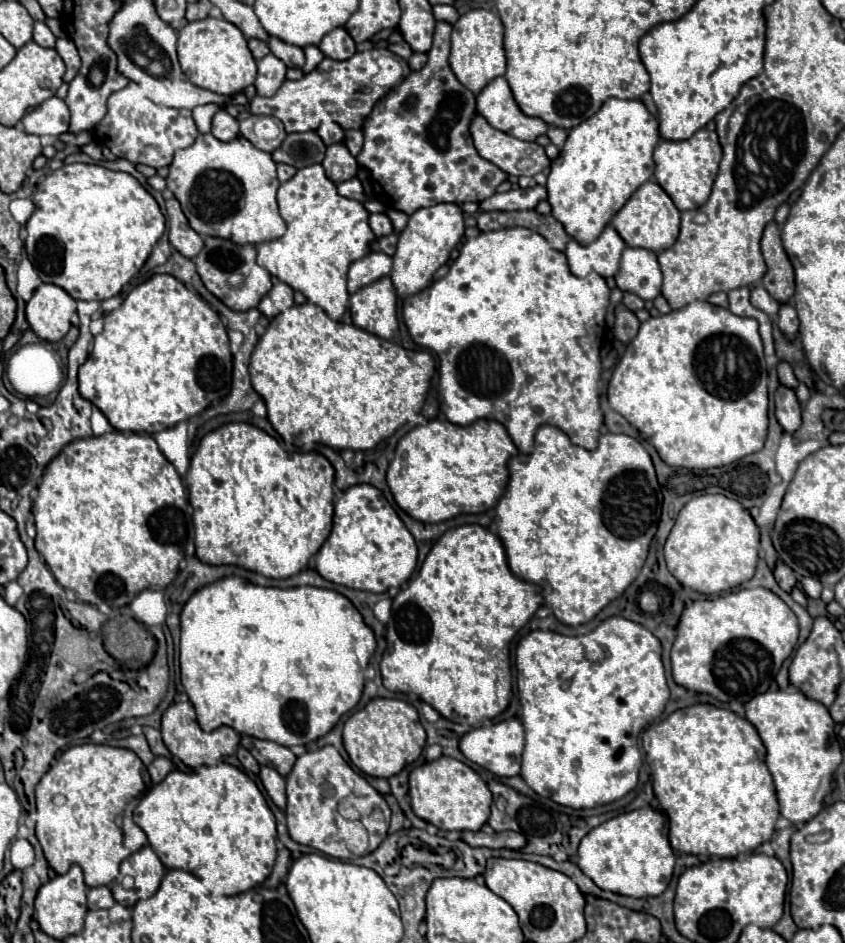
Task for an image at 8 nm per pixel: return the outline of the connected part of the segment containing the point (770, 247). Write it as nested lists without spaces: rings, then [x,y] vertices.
[[[769,222],[765,226],[763,238],[761,238],[761,254],[767,264],[767,272],[763,276],[765,290],[779,302],[789,302],[795,292],[795,276],[793,266],[783,250],[779,226],[775,222]]]

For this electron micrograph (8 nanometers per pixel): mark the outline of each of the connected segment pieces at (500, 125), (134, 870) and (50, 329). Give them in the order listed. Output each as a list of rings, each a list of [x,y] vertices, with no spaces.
[[[505,78],[491,80],[477,94],[477,112],[497,130],[507,132],[519,140],[535,140],[547,132],[547,124],[539,118],[525,116],[507,84]]]
[[[143,846],[141,850],[125,858],[125,862],[121,864],[121,876],[125,874],[135,878],[135,888],[123,890],[121,884],[113,884],[111,892],[115,902],[119,902],[125,908],[131,908],[137,900],[149,898],[157,892],[161,878],[165,874],[165,866],[161,864],[151,846]]]
[[[41,284],[27,302],[27,322],[31,330],[47,340],[61,340],[71,328],[71,316],[76,313],[77,301],[55,284]]]

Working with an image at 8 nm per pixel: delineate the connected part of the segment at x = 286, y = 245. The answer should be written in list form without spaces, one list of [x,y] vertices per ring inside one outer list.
[[[313,164],[307,168],[297,170],[297,174],[283,182],[277,190],[277,204],[279,204],[279,214],[287,222],[287,232],[285,236],[263,242],[257,246],[257,264],[263,266],[271,276],[279,278],[293,290],[301,292],[309,302],[315,306],[323,308],[323,312],[339,320],[347,308],[349,302],[349,292],[347,292],[347,268],[351,262],[363,258],[371,250],[371,242],[375,240],[375,234],[369,228],[369,212],[363,208],[361,202],[349,200],[337,194],[337,188],[329,178],[325,176],[325,170],[321,164]]]

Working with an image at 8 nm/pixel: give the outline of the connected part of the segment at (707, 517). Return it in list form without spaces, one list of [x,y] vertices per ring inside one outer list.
[[[703,494],[687,502],[671,528],[671,534],[665,542],[665,562],[669,572],[679,580],[681,586],[687,586],[701,594],[721,594],[725,590],[737,588],[743,582],[749,582],[755,574],[759,554],[759,528],[753,522],[751,514],[731,498],[723,494]]]

